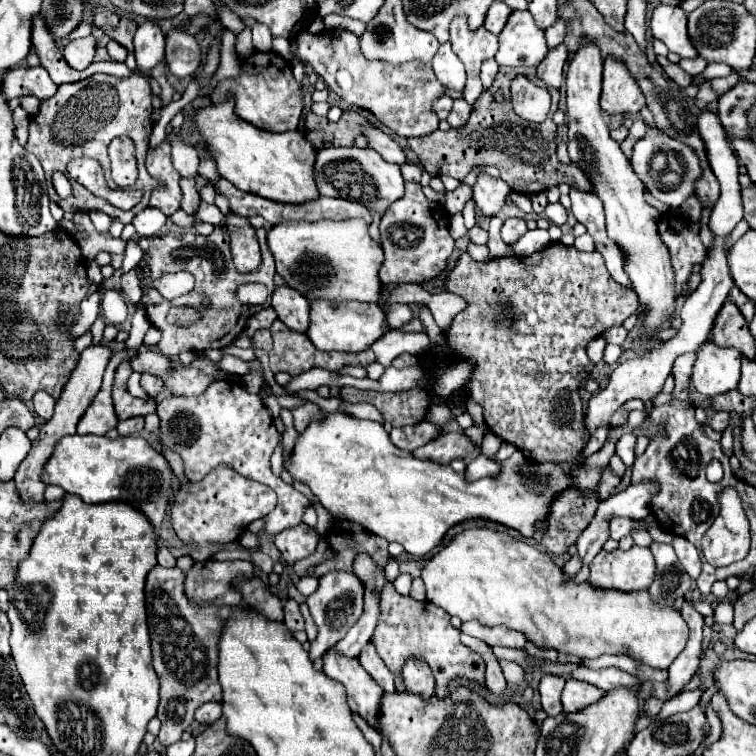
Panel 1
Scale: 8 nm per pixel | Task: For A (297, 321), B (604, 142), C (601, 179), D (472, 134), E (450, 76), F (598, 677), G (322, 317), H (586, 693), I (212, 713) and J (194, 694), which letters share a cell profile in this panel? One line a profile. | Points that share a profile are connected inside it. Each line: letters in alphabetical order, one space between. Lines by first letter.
A
B C
D
E
F
G
H
I
J

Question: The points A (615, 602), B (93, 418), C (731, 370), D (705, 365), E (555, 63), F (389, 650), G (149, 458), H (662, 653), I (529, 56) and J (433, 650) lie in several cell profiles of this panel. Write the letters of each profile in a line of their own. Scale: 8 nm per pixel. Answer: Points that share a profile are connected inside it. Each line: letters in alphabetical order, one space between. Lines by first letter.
A H
B
C D
E
F J
G
I

